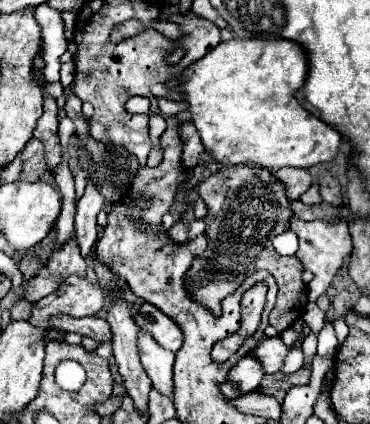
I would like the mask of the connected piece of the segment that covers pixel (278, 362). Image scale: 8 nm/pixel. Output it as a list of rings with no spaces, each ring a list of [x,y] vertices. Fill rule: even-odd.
[[[274,336],[274,338],[268,338],[264,342],[260,342],[252,354],[262,362],[262,368],[266,370],[266,374],[276,374],[282,370],[284,366],[284,360],[288,356],[290,348],[284,344],[284,340],[280,336]]]

